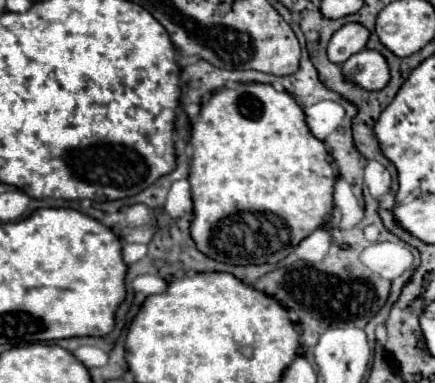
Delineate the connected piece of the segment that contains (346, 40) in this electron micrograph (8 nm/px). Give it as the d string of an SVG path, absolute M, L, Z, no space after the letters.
M348 22L338 32L334 32L332 40L328 42L328 58L336 64L346 62L352 54L366 48L370 38L370 30L360 22Z

